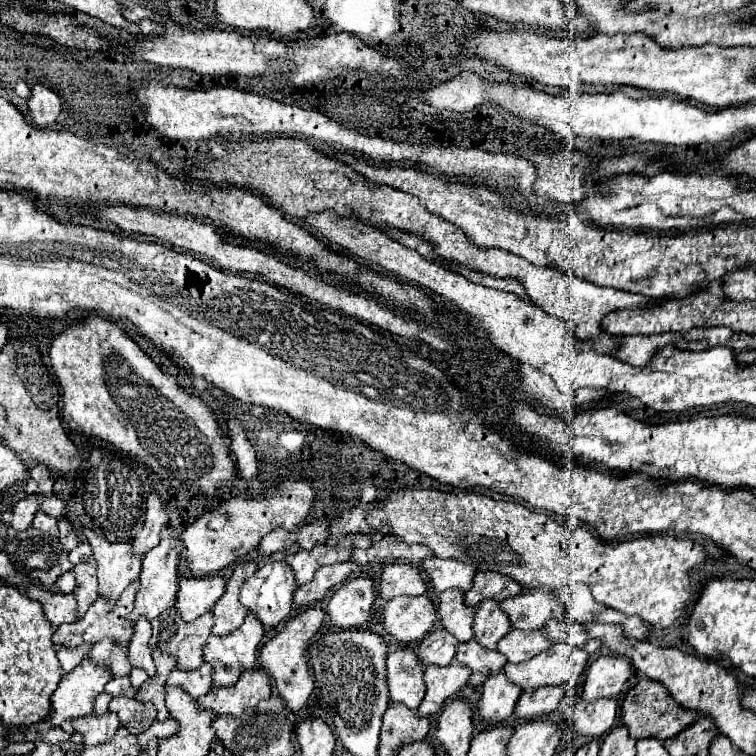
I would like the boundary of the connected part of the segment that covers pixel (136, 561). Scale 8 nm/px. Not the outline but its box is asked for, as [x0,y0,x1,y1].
[87,531,141,609]

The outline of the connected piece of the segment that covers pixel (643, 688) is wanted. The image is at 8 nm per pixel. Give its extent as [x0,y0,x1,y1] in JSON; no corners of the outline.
[621,679,697,739]

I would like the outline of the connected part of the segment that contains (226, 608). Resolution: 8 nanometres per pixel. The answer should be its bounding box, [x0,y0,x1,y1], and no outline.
[213,561,257,637]

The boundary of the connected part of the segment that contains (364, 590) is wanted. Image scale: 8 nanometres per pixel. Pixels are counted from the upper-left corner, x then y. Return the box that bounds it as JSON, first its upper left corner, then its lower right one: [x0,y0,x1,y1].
[327,577,375,629]

